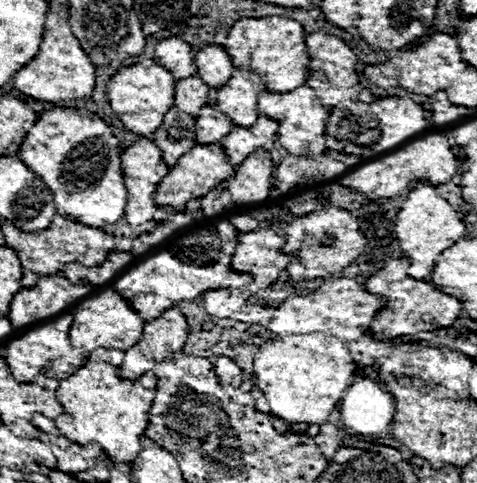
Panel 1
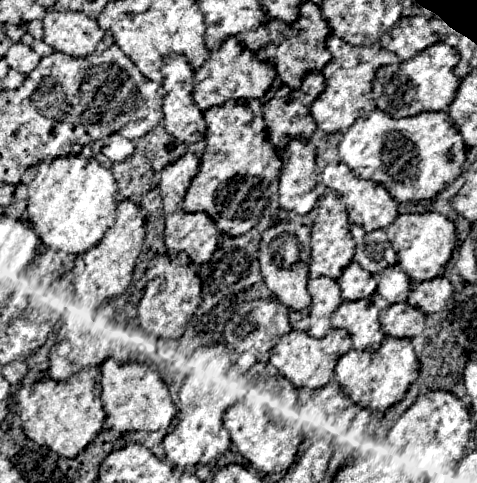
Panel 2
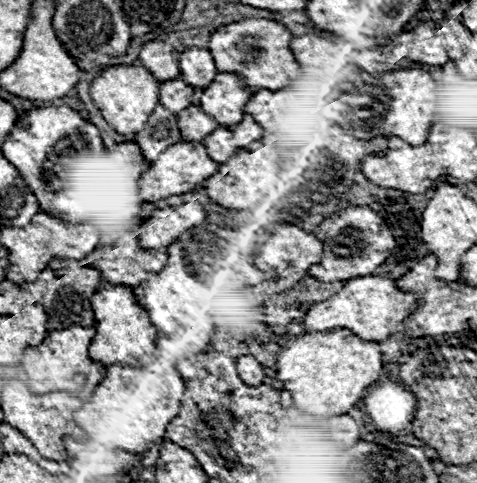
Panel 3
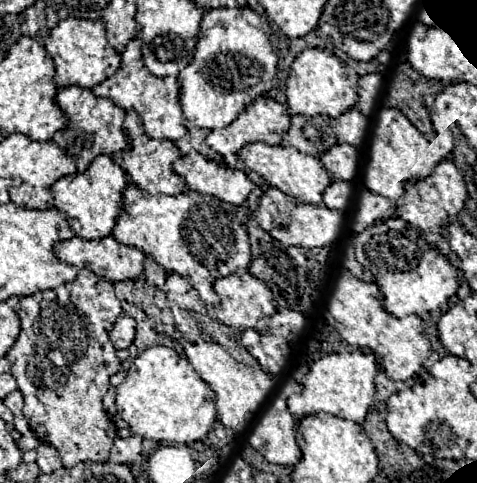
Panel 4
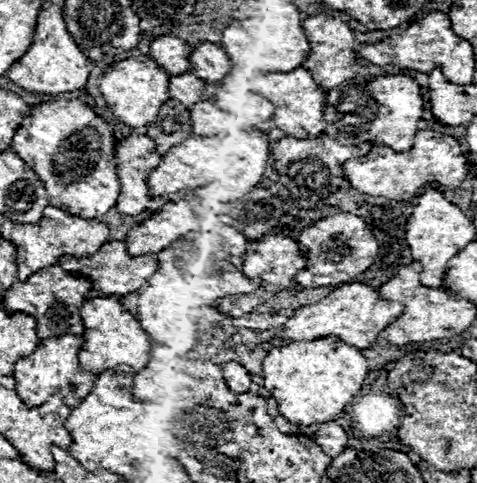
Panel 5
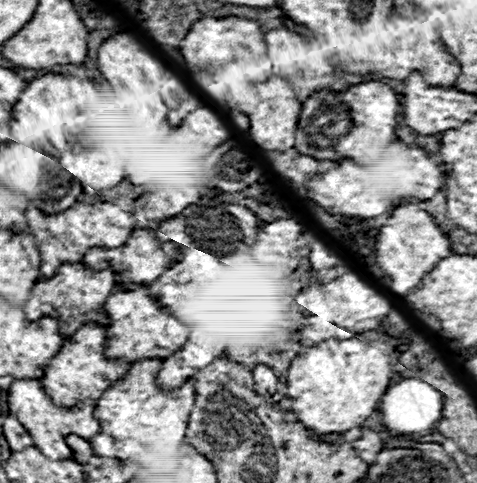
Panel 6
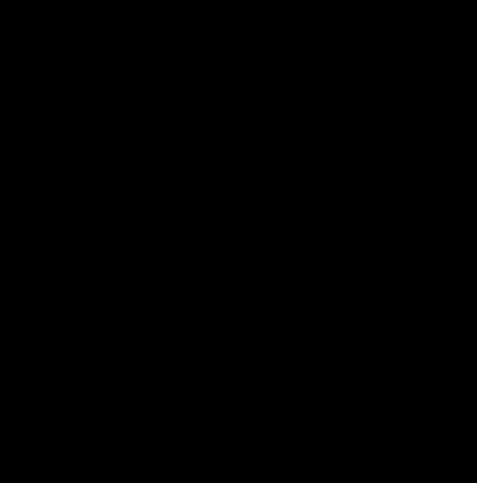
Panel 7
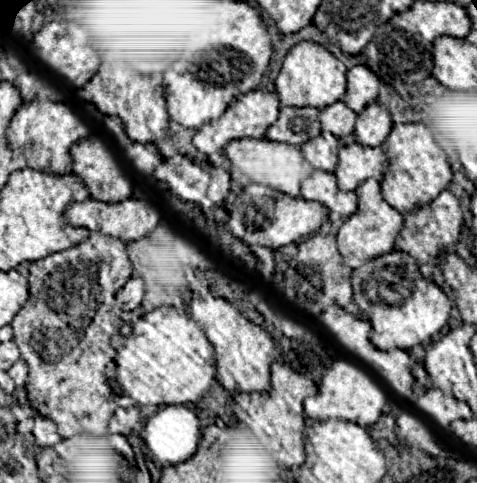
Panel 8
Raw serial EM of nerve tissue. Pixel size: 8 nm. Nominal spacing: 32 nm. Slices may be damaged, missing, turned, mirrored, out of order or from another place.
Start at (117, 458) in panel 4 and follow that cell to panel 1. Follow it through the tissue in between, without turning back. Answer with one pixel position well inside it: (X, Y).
(329, 441)

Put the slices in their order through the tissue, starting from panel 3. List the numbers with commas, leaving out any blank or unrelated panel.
3, 5, 4, 1, 8, 6, 2

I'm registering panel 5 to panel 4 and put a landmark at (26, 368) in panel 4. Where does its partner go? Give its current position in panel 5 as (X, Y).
(214, 476)

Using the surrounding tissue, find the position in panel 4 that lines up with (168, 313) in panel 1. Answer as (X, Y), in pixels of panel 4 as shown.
(132, 250)

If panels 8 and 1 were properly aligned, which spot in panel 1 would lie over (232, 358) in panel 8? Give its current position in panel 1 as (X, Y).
(334, 319)

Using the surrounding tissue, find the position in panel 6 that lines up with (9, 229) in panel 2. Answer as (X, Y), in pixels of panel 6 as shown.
(398, 416)

